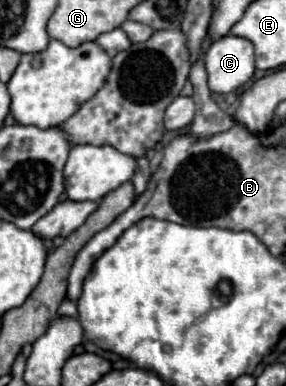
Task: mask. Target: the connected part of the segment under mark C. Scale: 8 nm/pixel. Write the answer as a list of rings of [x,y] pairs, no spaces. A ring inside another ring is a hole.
[[[226,35],[210,45],[204,65],[210,91],[230,93],[252,79],[256,71],[254,45],[248,39]]]

